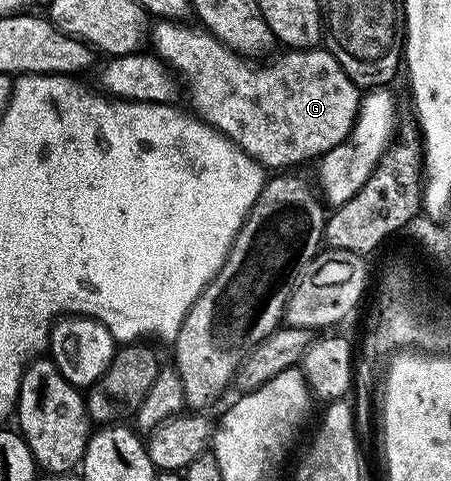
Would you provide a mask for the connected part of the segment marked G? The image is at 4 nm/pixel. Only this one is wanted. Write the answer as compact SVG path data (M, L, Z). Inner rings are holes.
M165 19L157 20L155 24L150 29L151 48L169 69L178 74L183 88L184 85L188 88L195 116L207 121L219 133L225 133L233 143L240 146L241 151L263 165L265 170L288 171L291 165L300 165L311 157L319 159L335 145L342 144L356 126L362 100L361 90L348 78L346 71L342 71L338 59L334 59L327 48L288 49L281 57L273 56L263 63L257 63L228 49L199 24L184 25L188 23Z

